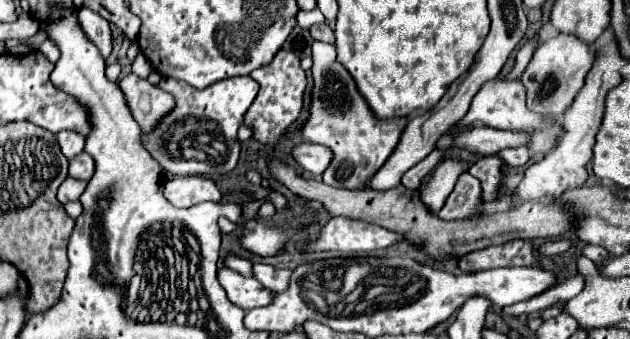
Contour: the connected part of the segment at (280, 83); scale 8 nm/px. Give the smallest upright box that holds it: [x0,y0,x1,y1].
[245,49,307,145]

